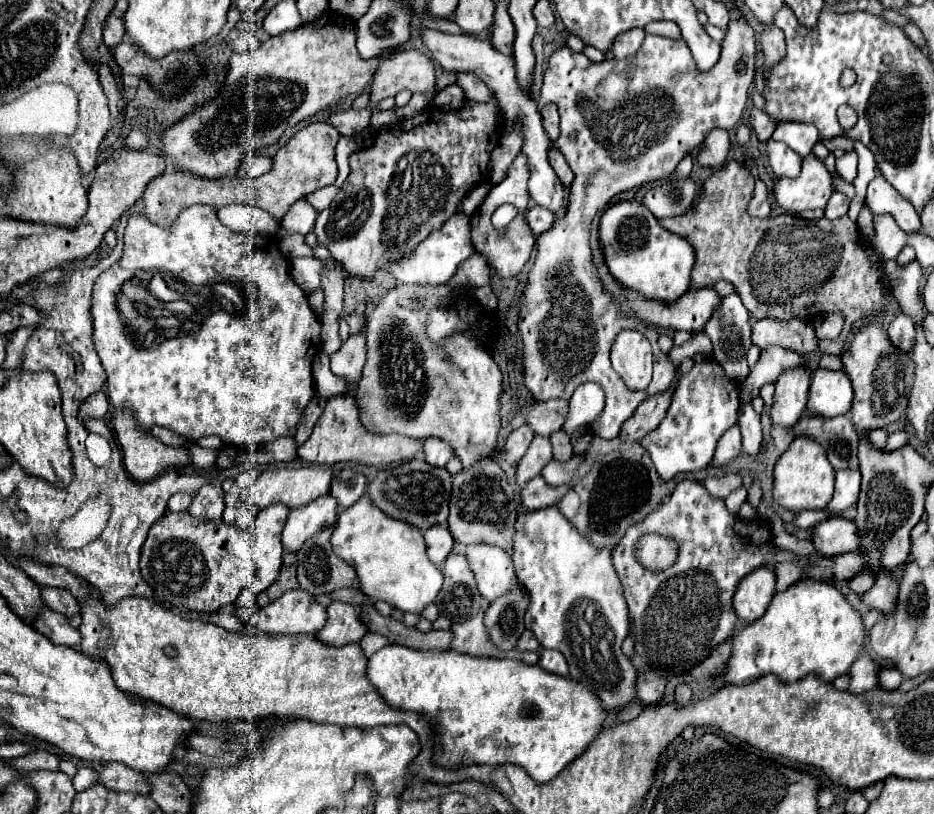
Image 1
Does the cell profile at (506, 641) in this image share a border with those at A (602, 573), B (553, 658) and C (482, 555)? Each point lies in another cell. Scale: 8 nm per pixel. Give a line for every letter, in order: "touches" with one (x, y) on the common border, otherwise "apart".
A: touches (527, 605)
B: apart
C: touches (506, 592)

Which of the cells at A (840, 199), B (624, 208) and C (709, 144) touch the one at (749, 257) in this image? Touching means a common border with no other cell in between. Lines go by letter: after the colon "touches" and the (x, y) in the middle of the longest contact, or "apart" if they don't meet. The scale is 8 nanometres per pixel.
A: touches (835, 218)
B: touches (687, 242)
C: touches (722, 166)

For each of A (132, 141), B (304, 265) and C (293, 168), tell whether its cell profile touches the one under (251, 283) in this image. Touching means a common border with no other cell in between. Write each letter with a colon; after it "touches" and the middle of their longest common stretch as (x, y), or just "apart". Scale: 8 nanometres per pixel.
A: apart
B: touches (294, 280)
C: touches (178, 216)

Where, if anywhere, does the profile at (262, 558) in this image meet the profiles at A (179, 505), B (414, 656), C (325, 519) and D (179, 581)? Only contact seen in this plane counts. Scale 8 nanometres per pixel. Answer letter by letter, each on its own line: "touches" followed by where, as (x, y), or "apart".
A: apart
B: apart
C: touches (282, 531)
D: touches (254, 563)

